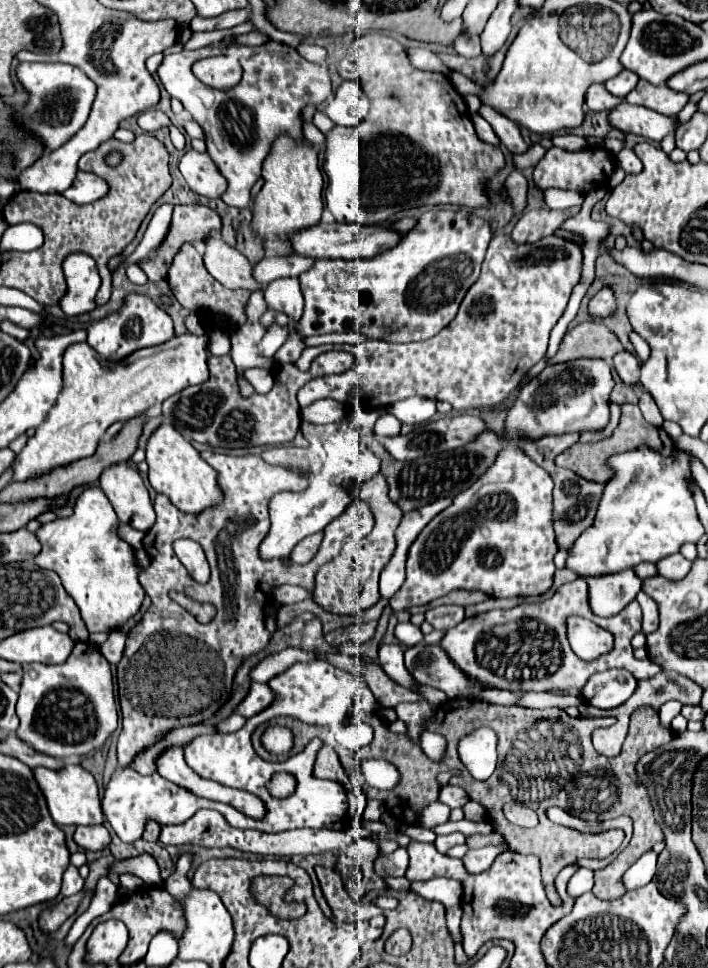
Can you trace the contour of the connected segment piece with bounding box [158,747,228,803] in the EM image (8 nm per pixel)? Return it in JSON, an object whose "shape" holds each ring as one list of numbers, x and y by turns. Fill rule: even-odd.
{"shape":[[172,747,166,753,162,753,158,757,158,773,168,781,186,787,198,797,206,797,206,799,214,799,222,803,228,801,228,787,212,785,210,779,202,779,186,765,184,747]]}

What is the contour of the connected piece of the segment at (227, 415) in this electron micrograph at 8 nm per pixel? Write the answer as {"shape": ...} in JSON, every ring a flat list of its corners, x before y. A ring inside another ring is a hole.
{"shape":[[328,351,318,355,310,365,310,371,302,372,288,363,276,369,274,387,266,395,254,393,244,399,238,395,236,369,230,357,210,357,210,379,196,387,186,387,178,395,172,395,162,403,162,415,166,421,188,441,208,443,212,447,248,447,248,445,280,445,294,439,300,427,300,407,296,401,298,389,314,377,344,373,352,367,354,359,346,351]]}

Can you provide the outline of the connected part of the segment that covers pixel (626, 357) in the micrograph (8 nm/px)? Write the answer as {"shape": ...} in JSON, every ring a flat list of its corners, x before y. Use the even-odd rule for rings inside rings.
{"shape":[[624,351,624,353,614,355,614,367,616,367,616,373,620,375,620,379,622,379,628,387,638,389,638,385,640,385,640,381,638,381,640,363,638,363,638,359,636,359,632,353]]}

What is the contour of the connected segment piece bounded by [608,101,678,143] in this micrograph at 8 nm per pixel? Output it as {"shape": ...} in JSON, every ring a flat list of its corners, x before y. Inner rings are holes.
{"shape":[[626,101,610,109,608,117,614,129,620,129,624,133,636,133,656,143,660,143,668,133,674,133,678,127,674,117,650,111,642,105,630,105]]}

